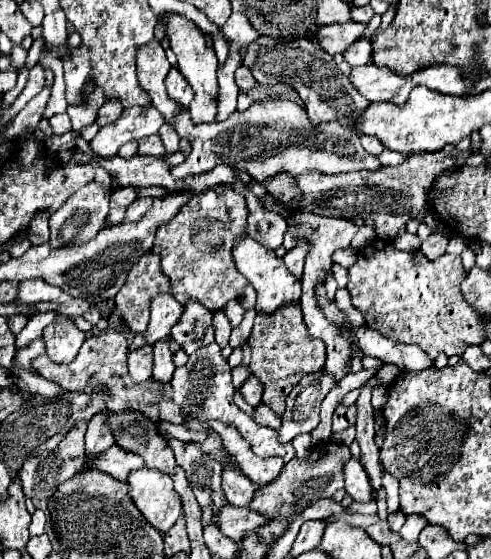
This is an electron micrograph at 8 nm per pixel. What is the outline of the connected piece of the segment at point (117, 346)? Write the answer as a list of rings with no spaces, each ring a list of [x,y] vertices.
[[[105,329],[101,331],[99,337],[89,337],[83,347],[79,349],[79,357],[67,365],[55,365],[49,357],[39,357],[33,361],[33,367],[45,377],[55,383],[59,383],[67,391],[77,391],[77,393],[91,393],[95,385],[105,383],[111,389],[111,399],[109,399],[109,409],[111,411],[139,411],[143,413],[149,421],[171,421],[171,423],[181,423],[181,411],[177,409],[165,409],[169,407],[171,401],[171,385],[157,383],[153,379],[147,379],[143,383],[135,383],[129,373],[127,373],[128,341],[117,331]]]

